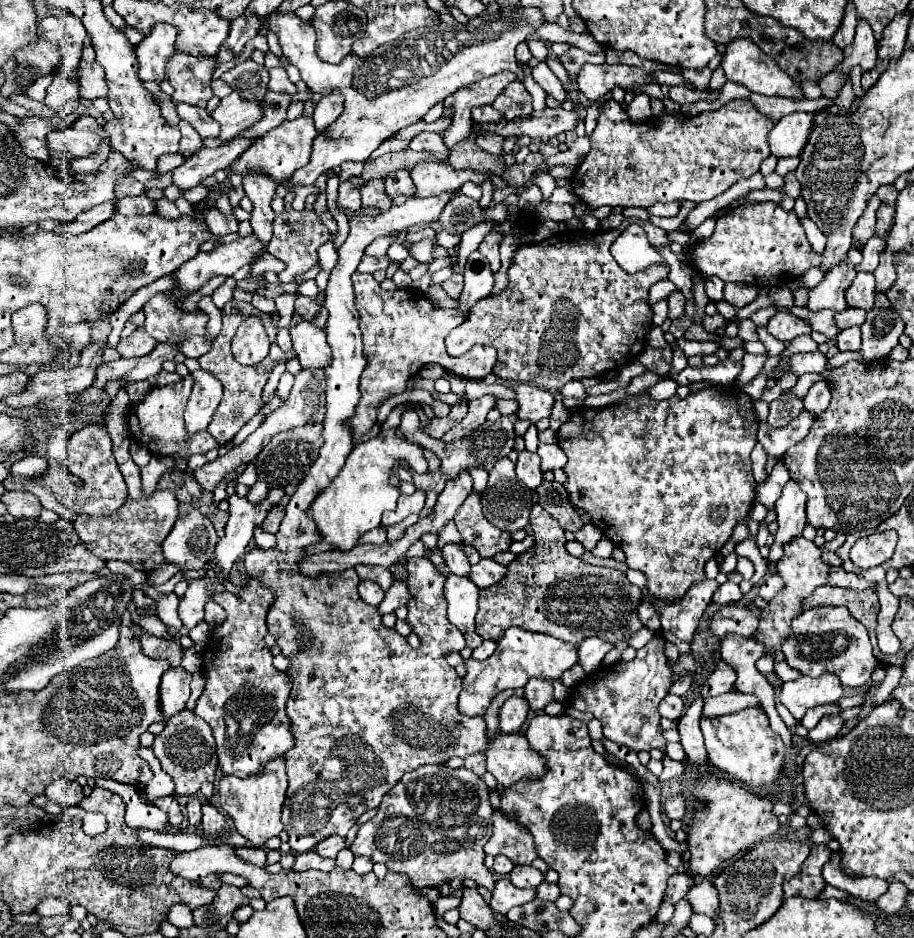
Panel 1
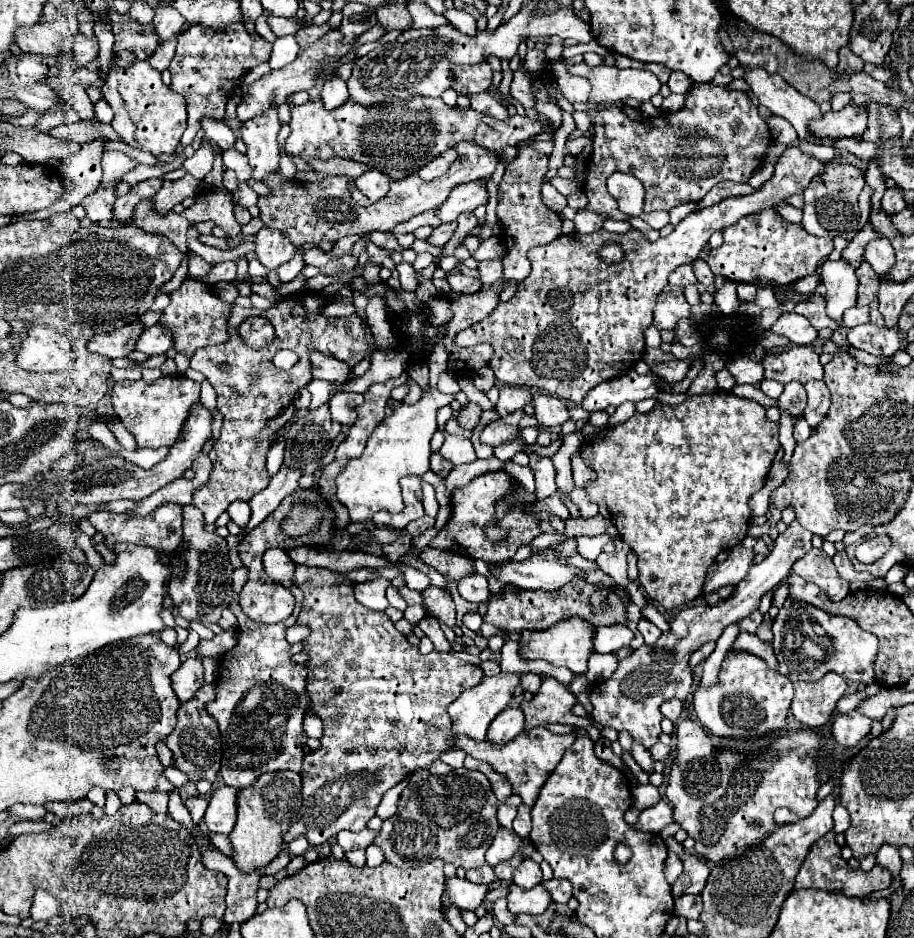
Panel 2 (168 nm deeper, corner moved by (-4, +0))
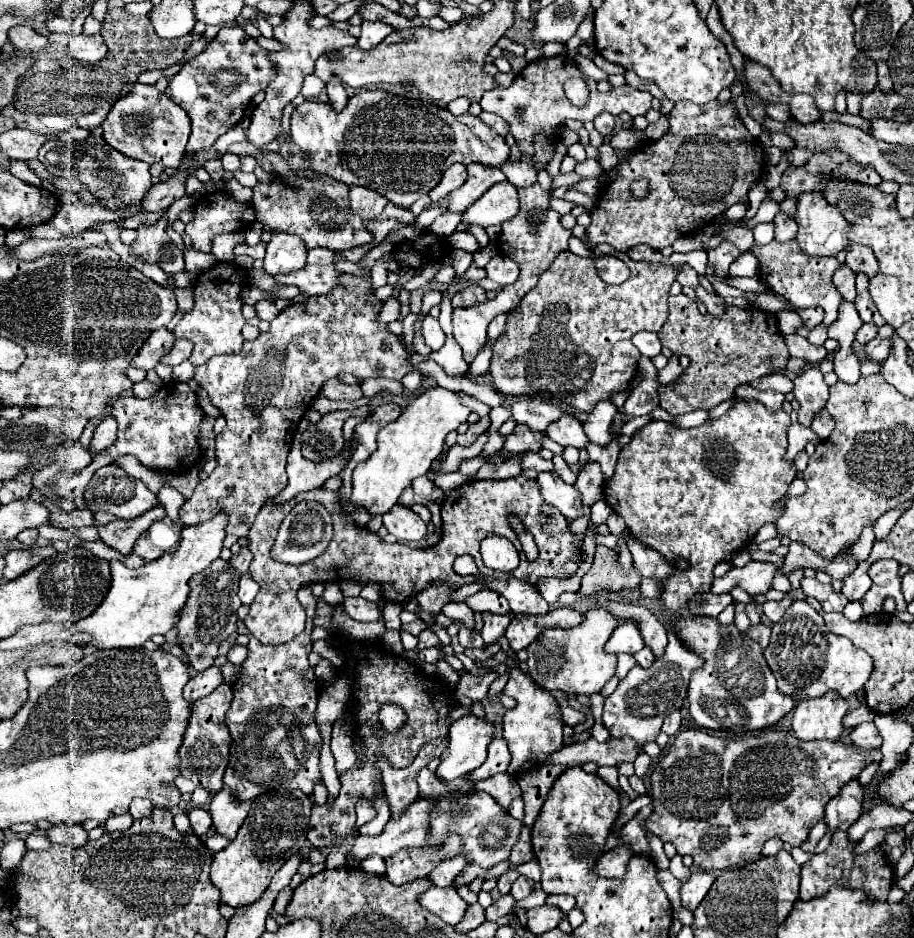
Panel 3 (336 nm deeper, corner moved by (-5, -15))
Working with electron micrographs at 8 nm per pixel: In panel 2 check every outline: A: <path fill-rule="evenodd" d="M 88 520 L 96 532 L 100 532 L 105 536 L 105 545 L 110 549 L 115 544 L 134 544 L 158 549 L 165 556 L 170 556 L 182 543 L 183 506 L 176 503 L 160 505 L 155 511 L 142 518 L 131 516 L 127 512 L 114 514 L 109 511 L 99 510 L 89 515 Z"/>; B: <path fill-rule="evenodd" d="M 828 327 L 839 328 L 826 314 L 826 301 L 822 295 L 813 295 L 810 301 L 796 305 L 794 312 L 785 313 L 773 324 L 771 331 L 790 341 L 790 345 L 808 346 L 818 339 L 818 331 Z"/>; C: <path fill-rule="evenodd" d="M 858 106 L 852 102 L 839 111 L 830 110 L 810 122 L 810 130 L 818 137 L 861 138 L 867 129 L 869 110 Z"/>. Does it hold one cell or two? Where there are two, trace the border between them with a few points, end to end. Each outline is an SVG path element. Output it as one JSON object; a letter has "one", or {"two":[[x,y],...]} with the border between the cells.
{"A":"one","B":{"two":[[794,312],[801,314],[816,331]]},"C":"one"}

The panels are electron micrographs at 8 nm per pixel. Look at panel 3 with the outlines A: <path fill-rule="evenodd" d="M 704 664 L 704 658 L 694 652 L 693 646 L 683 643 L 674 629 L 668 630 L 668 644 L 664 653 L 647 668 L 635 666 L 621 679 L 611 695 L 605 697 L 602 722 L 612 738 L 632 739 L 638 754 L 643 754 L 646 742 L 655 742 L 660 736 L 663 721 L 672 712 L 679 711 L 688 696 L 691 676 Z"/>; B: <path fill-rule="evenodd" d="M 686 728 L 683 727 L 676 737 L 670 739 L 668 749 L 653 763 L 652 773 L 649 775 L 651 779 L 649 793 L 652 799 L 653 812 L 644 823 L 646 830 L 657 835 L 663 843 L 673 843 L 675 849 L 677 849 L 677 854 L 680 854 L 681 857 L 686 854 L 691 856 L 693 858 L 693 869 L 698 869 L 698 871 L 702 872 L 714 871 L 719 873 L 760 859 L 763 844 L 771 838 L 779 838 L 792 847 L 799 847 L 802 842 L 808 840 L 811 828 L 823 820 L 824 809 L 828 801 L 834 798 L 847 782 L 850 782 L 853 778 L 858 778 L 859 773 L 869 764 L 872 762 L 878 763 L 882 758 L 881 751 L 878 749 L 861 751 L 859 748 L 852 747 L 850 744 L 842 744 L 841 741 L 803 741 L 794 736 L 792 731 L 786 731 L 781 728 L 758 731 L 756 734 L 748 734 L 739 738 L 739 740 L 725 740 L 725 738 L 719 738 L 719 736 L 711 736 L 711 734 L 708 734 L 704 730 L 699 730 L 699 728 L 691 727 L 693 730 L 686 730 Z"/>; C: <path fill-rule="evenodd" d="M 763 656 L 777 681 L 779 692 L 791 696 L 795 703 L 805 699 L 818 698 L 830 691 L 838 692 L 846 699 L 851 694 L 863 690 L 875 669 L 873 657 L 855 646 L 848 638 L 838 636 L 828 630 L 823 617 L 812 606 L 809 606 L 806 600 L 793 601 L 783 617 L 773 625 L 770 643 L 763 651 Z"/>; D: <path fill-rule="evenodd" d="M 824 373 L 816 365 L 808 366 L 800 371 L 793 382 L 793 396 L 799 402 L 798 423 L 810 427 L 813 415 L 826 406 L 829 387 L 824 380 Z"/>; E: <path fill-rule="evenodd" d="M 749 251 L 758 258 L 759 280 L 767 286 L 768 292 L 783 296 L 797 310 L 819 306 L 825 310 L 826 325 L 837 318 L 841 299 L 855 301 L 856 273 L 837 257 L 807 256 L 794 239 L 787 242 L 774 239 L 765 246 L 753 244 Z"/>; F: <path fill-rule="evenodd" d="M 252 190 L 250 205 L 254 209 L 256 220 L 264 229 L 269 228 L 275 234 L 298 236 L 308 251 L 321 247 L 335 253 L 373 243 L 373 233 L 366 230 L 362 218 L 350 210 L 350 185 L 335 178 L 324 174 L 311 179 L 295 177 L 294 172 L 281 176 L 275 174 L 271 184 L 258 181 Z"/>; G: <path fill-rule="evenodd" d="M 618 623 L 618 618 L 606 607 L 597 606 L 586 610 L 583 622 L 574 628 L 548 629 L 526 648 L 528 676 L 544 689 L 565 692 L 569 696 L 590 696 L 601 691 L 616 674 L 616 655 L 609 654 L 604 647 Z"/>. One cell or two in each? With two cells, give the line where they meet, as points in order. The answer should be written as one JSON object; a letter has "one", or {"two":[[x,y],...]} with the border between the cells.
{"A":"one","B":"one","C":"one","D":"one","E":{"two":[[842,262],[831,277],[831,283],[842,298]]},"F":"one","G":"one"}

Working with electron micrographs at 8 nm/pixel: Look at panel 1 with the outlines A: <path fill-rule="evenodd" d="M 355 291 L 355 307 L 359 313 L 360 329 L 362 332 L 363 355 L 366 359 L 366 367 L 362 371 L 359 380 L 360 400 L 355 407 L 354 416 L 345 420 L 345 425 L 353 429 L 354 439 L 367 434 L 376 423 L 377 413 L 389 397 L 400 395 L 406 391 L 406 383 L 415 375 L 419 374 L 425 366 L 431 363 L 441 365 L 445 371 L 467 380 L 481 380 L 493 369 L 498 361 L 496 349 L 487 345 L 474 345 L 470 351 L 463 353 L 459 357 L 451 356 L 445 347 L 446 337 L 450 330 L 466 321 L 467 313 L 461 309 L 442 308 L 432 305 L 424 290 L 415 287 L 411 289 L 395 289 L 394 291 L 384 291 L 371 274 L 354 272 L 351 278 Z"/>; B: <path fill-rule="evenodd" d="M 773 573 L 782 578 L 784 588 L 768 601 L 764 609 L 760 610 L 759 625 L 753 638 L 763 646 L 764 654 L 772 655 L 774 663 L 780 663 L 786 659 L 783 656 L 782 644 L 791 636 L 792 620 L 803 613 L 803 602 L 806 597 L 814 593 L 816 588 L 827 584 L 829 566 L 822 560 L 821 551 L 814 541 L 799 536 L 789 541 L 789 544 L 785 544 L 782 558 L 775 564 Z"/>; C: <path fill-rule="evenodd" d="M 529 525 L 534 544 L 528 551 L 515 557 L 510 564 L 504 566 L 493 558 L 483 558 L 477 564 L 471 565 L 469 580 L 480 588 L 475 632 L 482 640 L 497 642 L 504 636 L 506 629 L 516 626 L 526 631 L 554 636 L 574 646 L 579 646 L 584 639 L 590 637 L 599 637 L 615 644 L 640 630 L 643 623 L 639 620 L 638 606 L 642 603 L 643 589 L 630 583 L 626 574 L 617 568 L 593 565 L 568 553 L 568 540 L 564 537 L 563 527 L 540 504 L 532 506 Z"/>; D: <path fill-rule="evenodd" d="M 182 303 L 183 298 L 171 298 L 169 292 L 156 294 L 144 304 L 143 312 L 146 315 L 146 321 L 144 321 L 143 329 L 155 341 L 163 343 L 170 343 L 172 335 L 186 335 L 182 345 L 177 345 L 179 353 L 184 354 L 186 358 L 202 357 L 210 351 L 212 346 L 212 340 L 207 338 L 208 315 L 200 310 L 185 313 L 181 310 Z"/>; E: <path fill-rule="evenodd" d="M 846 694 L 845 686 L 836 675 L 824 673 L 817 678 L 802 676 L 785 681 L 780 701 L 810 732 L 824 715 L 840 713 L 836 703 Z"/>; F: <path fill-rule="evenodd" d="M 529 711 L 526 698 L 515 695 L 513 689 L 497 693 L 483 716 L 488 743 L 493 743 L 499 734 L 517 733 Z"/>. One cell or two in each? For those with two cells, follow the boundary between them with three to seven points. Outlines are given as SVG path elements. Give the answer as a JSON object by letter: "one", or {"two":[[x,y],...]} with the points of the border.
{"A":"one","B":"one","C":{"two":[[506,566],[504,575],[499,580],[490,586],[480,589]]},"D":"one","E":{"two":[[835,704],[826,703],[811,707],[799,721]]},"F":{"two":[[514,695],[512,694],[499,708],[498,730],[501,733]]}}

